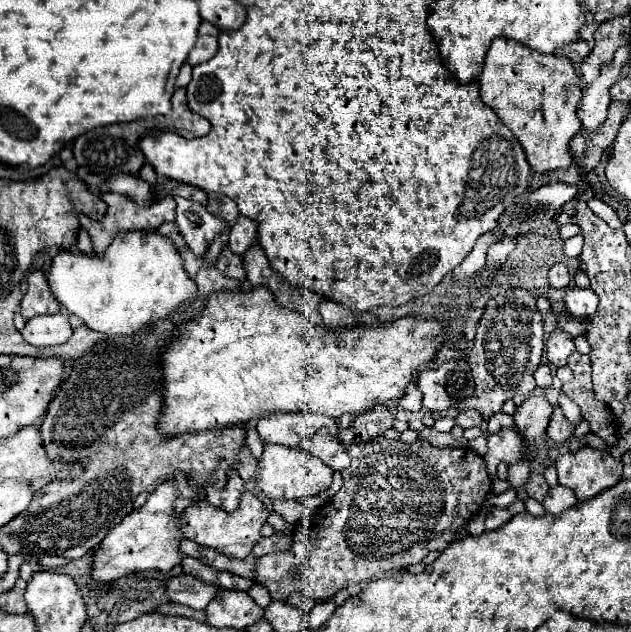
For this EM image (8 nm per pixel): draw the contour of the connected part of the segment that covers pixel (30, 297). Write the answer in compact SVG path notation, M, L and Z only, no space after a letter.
M41 270L27 274L27 292L21 300L21 314L29 320L39 314L57 314L59 308L59 302L55 302L49 292L45 274Z

